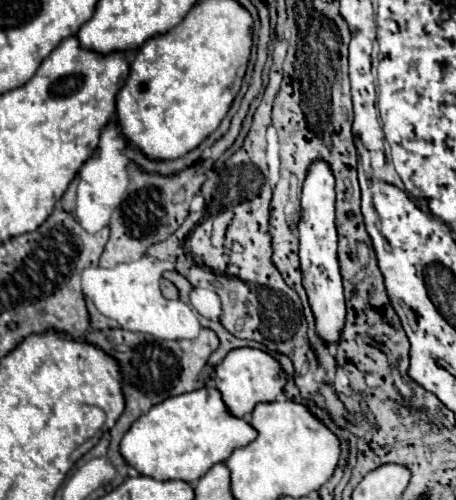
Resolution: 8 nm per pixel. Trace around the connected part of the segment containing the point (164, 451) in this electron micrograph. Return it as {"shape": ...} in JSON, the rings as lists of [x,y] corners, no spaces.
{"shape":[[[199,388],[153,406],[133,422],[133,428],[125,432],[119,448],[127,464],[141,476],[195,484],[213,464],[225,462],[235,448],[243,448],[255,438],[257,432],[247,420],[227,412],[217,388]]]}

